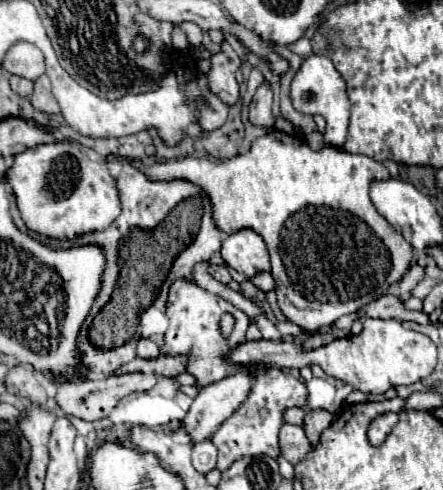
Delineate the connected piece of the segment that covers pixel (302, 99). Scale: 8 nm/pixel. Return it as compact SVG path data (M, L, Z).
M309 56L301 64L301 68L295 72L291 80L291 92L289 92L291 104L301 114L321 114L327 120L327 132L325 142L329 146L341 148L347 136L349 128L349 98L345 92L345 82L341 80L341 74L333 68L333 62L327 56Z

